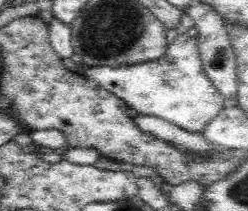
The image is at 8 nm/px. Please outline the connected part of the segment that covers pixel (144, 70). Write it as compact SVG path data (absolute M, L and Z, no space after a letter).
M181 31L177 37L167 46L164 56L140 64L126 64L126 66L84 66L85 76L100 85L102 90L114 93L122 99L133 114L154 115L170 121L171 124L188 132L201 134L202 130L210 123L214 116L226 105L224 95L210 82L208 75L204 72L200 56L198 39Z

